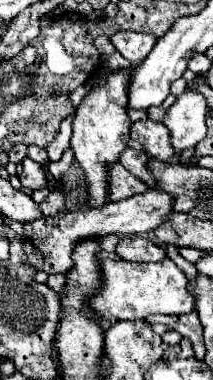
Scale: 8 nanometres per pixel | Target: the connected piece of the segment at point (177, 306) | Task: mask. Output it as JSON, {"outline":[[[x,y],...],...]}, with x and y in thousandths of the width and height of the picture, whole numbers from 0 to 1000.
{"outline":[[[779,674],[761,689],[638,695],[592,684],[469,684],[479,753],[423,779],[413,805],[516,842],[685,842],[704,826],[883,826],[901,821],[901,768],[854,711]]]}

